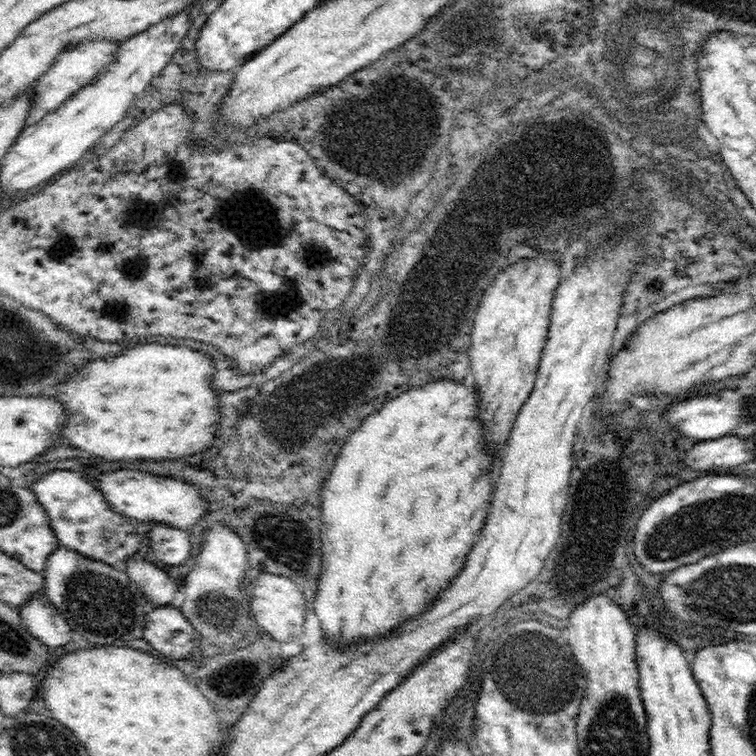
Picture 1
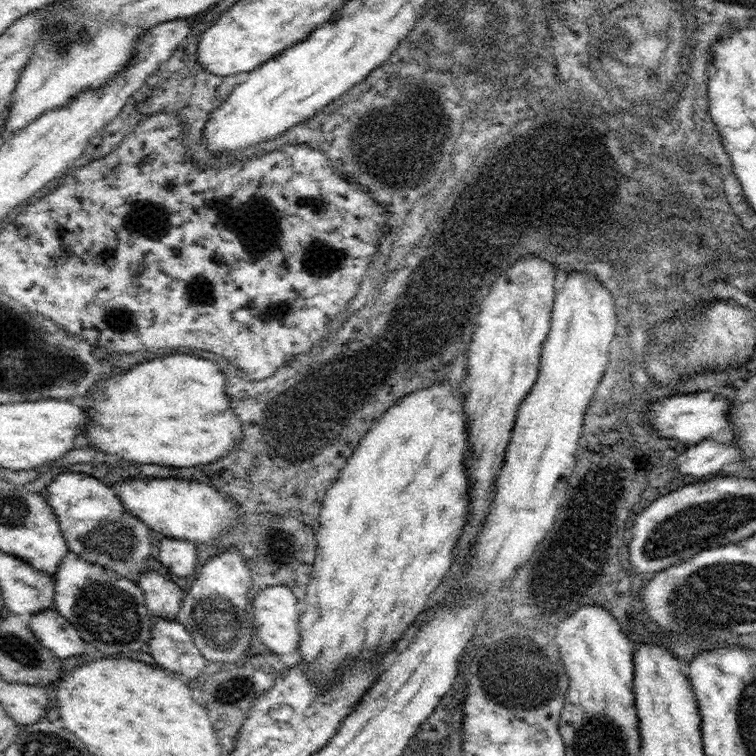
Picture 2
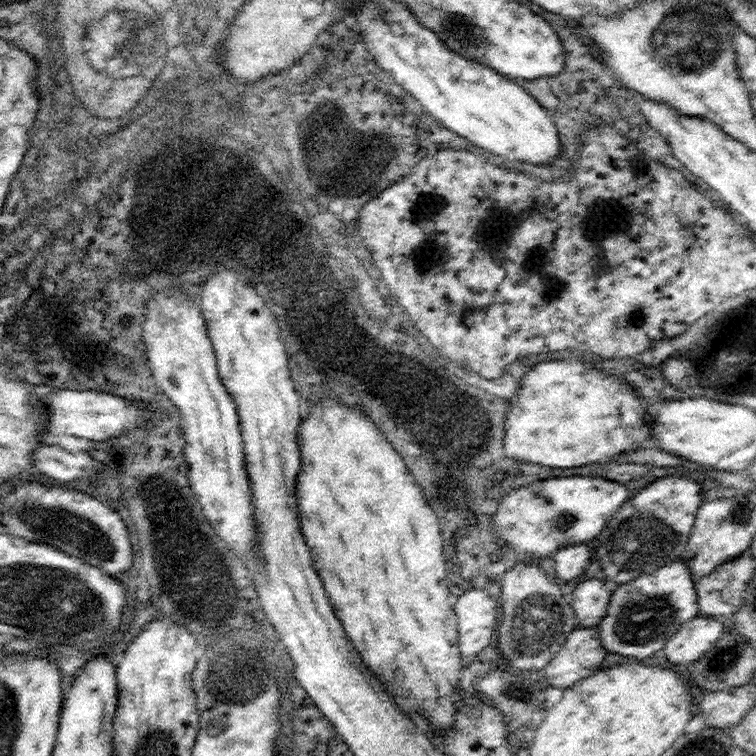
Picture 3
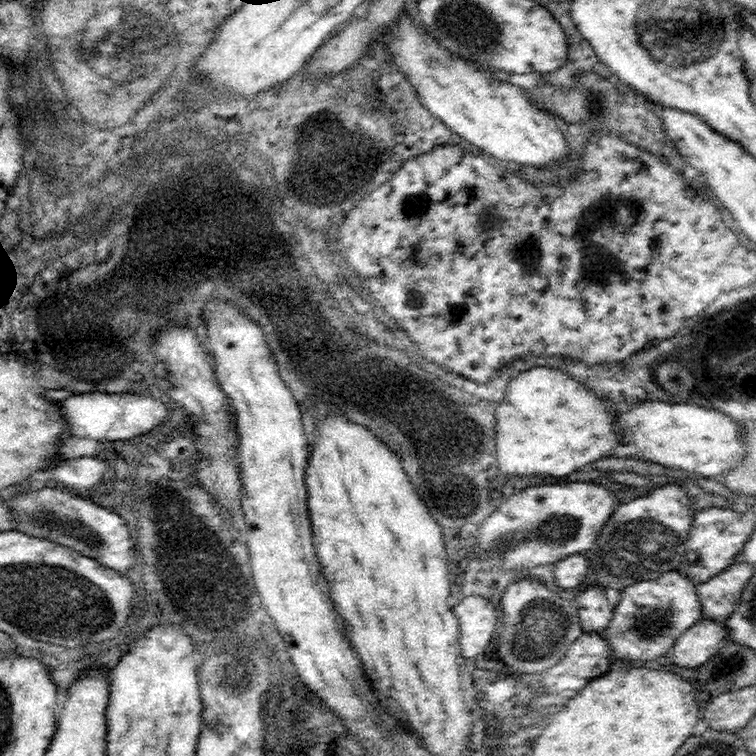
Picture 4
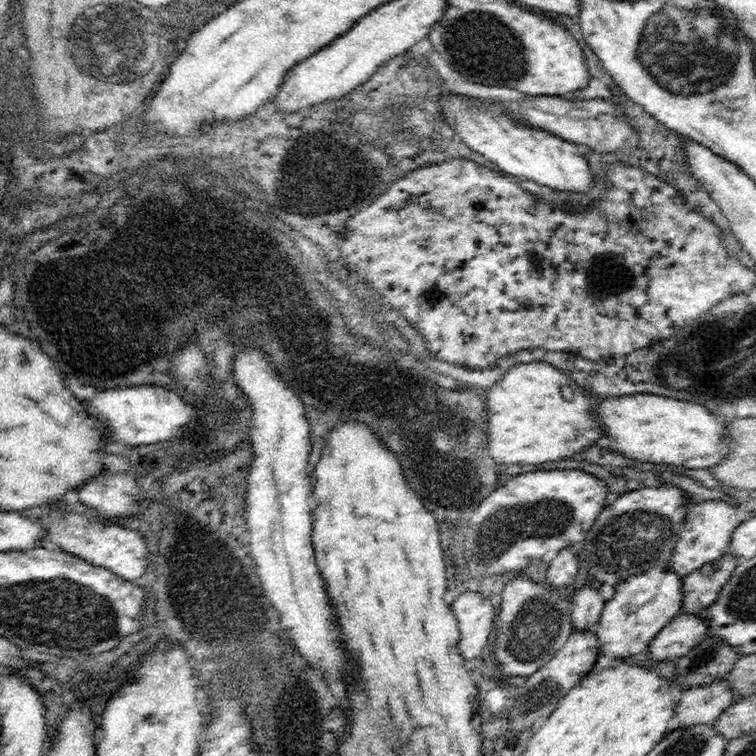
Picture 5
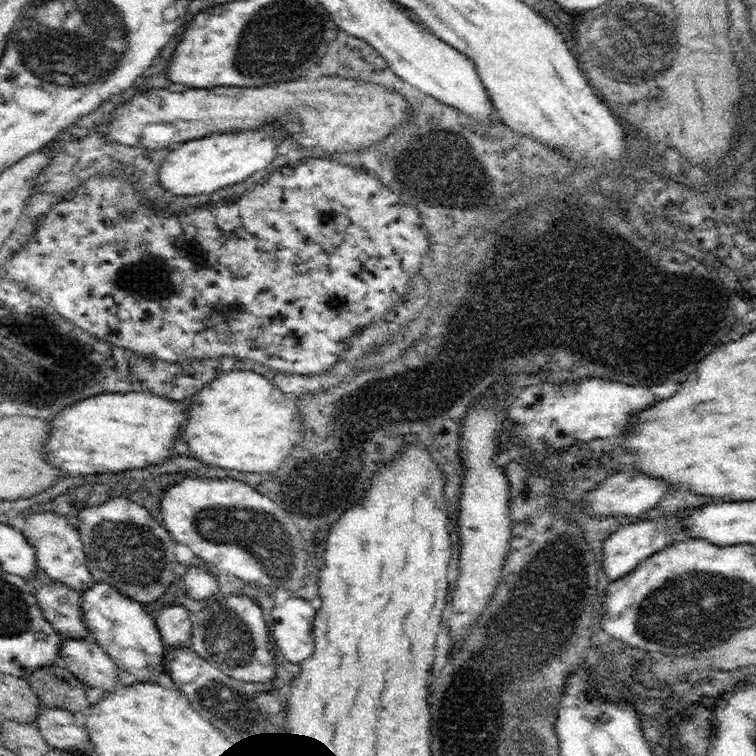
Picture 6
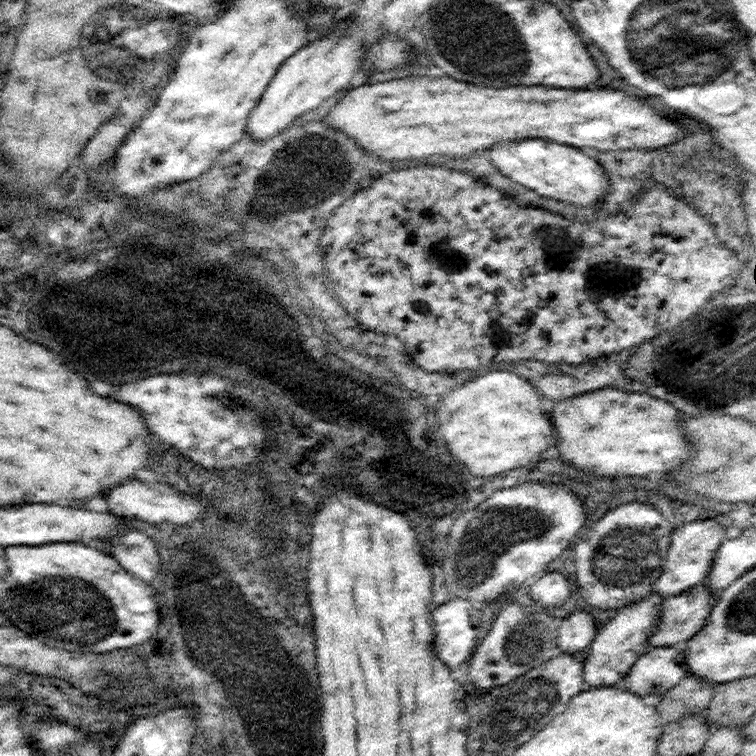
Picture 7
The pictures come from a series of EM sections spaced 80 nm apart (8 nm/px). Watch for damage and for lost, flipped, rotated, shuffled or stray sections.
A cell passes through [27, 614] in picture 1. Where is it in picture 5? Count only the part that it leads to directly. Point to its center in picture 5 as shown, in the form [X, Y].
[684, 631]

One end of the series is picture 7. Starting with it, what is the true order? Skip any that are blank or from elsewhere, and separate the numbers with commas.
7, 6, 5, 4, 3, 2, 1

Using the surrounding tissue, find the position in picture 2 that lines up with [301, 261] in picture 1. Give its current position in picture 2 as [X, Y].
[300, 264]

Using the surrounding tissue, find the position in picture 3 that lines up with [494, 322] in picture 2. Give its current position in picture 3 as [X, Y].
[261, 322]

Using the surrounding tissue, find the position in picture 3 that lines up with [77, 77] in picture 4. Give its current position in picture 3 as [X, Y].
[76, 76]

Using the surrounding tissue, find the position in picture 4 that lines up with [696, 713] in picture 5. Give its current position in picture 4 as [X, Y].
[714, 727]

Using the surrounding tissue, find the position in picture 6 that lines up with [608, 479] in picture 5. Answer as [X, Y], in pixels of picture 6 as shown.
[148, 484]

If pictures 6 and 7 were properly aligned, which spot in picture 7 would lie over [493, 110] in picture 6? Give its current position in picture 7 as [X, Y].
[262, 110]

